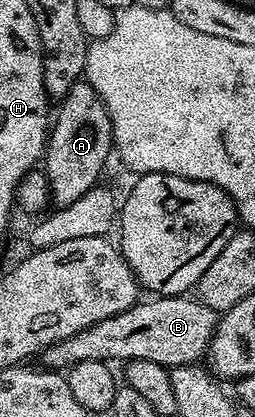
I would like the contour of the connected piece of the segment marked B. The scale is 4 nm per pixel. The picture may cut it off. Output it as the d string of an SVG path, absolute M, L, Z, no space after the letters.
M189 294L183 296L154 295L152 298L145 299L132 304L127 310L123 310L111 318L103 318L103 322L99 322L63 342L55 342L51 347L40 353L40 363L50 370L68 370L74 368L79 362L146 360L147 362L159 362L163 367L170 369L204 361L211 338L217 329L218 313L213 312L211 306L203 306L201 300Z

